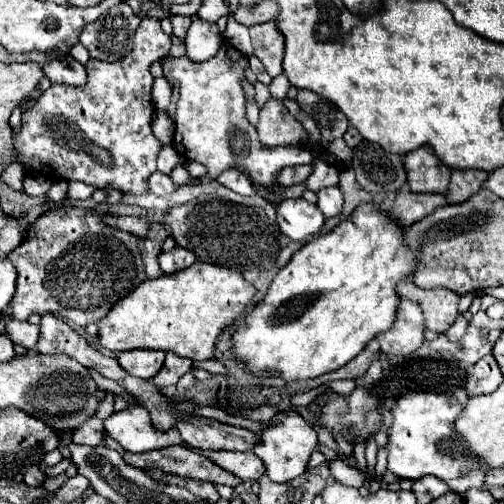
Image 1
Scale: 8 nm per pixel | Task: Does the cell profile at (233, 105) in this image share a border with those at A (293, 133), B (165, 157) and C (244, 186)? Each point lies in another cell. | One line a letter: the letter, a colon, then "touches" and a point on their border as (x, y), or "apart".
A: touches (272, 146)
B: touches (176, 152)
C: touches (223, 171)

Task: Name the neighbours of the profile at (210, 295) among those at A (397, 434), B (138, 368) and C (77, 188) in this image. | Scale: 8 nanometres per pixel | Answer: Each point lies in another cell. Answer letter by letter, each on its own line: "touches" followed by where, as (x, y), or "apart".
A: apart
B: touches (143, 349)
C: apart

